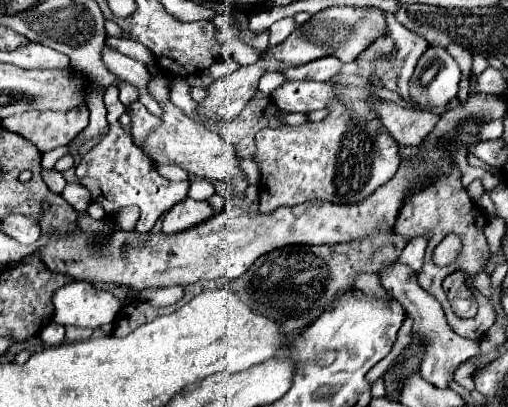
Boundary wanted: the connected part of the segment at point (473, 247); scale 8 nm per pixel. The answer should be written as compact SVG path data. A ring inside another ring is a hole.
M451 169L447 175L439 177L437 181L433 181L429 187L419 189L413 197L409 197L401 209L401 217L397 219L395 225L395 233L399 233L405 239L415 239L415 237L427 237L429 245L425 250L425 263L423 267L415 273L419 285L433 295L437 301L441 301L441 281L453 273L453 271L463 271L463 273L477 273L481 269L485 269L487 263L487 241L483 235L483 227L487 225L487 213L477 207L465 187L461 185L461 171L459 169ZM449 233L455 233L461 239L461 251L459 255L445 267L439 267L433 263L433 249L443 241L443 237L447 237Z

